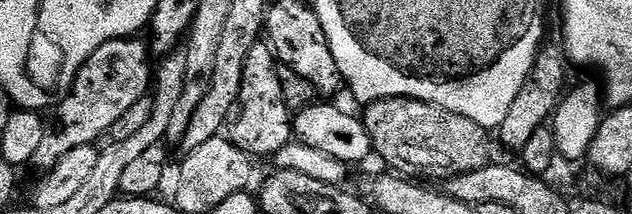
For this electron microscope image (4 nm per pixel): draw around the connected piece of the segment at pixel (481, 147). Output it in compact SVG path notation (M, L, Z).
M390 97L385 101L373 101L361 113L365 131L371 140L374 156L387 165L404 165L416 178L444 179L477 171L489 163L487 157L488 130L473 119L465 119L424 101L410 101L407 97Z

